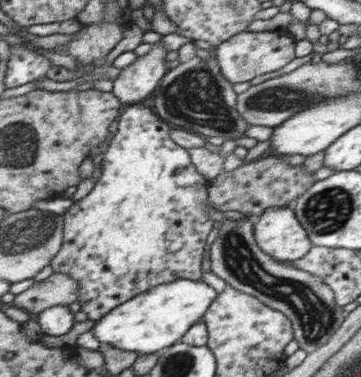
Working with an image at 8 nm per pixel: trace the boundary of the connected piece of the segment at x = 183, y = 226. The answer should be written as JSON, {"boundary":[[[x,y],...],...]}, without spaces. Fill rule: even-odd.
{"boundary":[[[126,105],[118,119],[118,130],[104,150],[100,178],[90,193],[74,202],[63,215],[63,248],[52,262],[54,272],[71,275],[80,283],[77,301],[90,319],[97,321],[104,318],[123,303],[161,284],[176,282],[177,279],[204,281],[205,239],[209,237],[209,231],[217,232],[215,223],[209,220],[205,211],[205,201],[209,195],[207,187],[210,184],[211,181],[197,171],[190,150],[171,139],[171,125],[167,125],[165,120],[161,121],[149,107]],[[165,235],[181,237],[175,239]],[[185,247],[189,253],[161,253],[181,251]]]}

